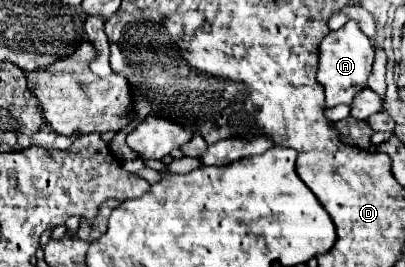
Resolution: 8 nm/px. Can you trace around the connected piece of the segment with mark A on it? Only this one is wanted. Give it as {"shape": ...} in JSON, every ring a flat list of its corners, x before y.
{"shape":[[347,22,343,28,329,32,325,40,321,42,319,52,319,72,317,80,325,88,325,106,333,108,337,104,351,104,353,96,367,86,367,78,371,74,373,66,373,44,371,40,361,32,357,22]]}

